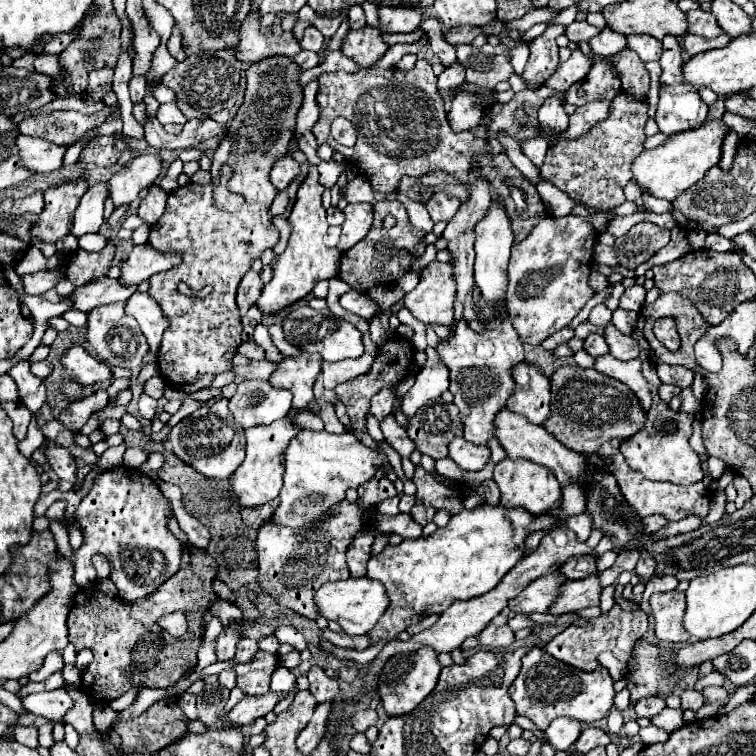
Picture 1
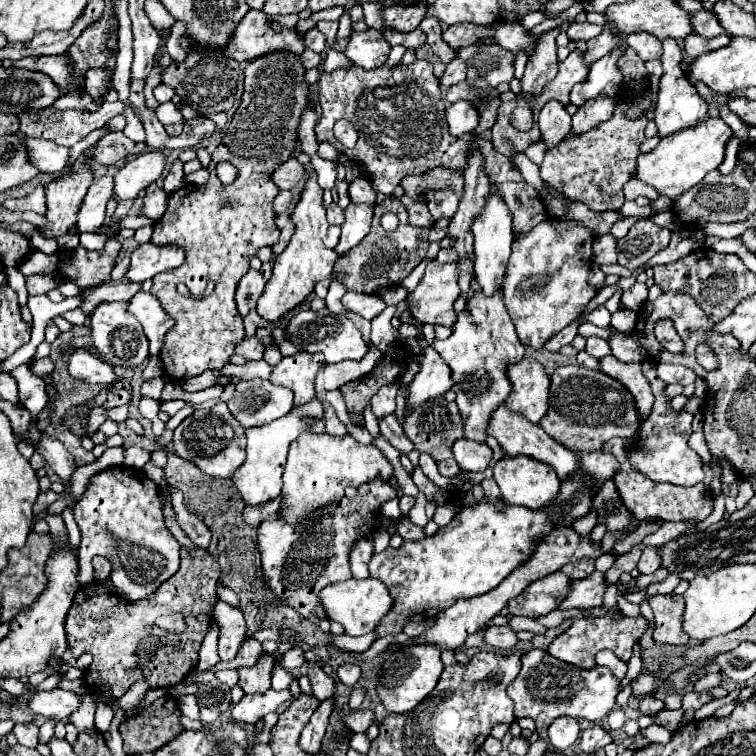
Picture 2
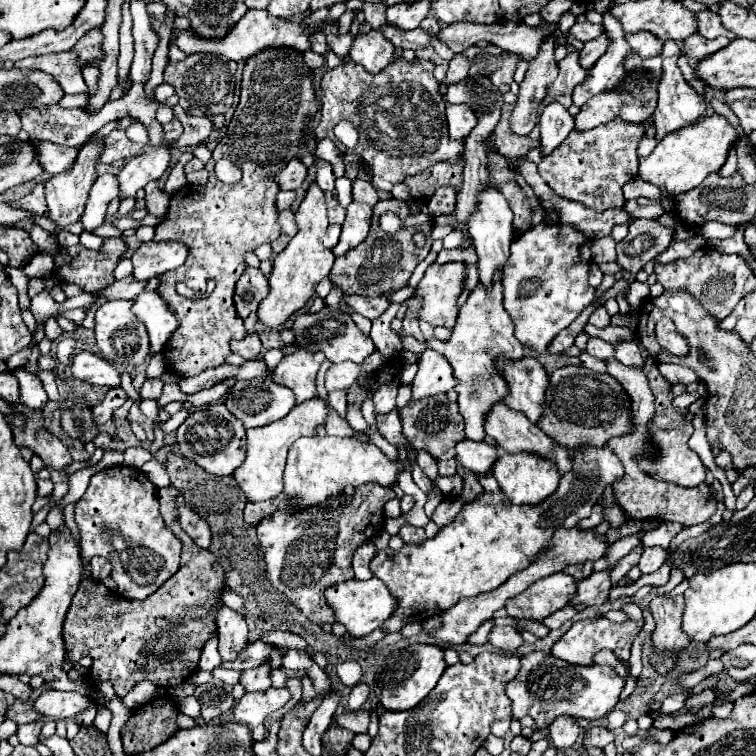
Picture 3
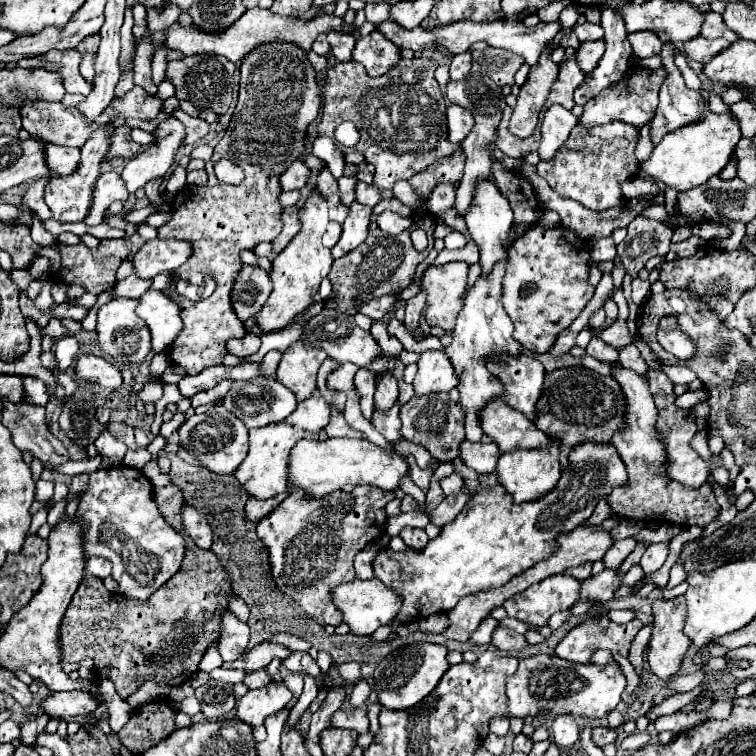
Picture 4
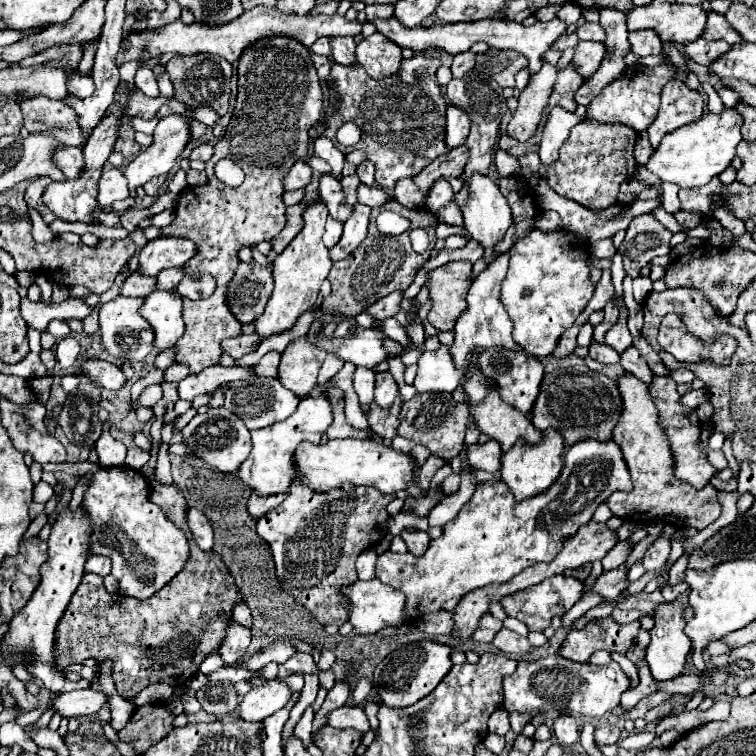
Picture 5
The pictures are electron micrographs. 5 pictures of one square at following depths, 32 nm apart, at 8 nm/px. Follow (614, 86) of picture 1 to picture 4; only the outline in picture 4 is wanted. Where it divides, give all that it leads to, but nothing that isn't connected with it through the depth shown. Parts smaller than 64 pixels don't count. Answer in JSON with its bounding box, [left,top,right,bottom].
[574,10,632,104]

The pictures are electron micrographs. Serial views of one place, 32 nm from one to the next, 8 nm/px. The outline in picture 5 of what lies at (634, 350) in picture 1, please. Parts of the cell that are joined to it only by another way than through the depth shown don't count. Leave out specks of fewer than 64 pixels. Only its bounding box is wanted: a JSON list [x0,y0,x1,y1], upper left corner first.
[620,346,652,384]

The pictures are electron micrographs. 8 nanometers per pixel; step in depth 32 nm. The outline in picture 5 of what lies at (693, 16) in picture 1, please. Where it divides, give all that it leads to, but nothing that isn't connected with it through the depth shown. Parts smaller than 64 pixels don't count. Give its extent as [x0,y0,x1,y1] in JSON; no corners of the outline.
[704,12,742,44]

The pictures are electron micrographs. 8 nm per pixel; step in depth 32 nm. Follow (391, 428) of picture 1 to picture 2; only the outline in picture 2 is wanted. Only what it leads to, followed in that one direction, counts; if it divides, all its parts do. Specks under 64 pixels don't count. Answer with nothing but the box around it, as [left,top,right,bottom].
[380,414,414,454]

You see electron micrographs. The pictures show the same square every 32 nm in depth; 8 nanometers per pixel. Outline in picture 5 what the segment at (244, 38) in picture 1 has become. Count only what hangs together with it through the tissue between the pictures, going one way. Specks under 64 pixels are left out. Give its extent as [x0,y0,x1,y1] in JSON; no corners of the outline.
[116,6,362,66]

